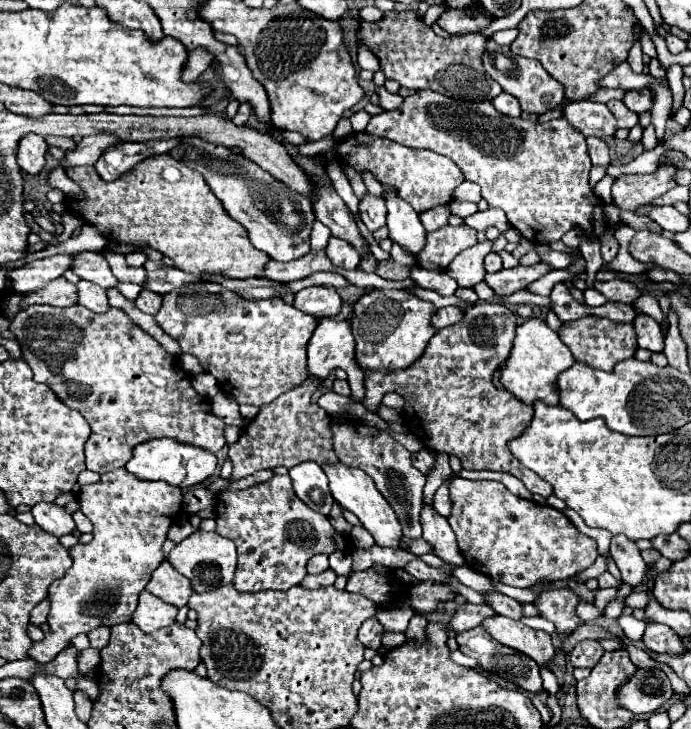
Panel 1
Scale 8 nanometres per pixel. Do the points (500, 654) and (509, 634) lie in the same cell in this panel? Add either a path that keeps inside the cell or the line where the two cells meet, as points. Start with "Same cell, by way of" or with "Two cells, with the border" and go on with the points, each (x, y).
Two cells, with the border (481, 626), (498, 643), (525, 653), (528, 657), (535, 659), (536, 663), (539, 663), (541, 666)

